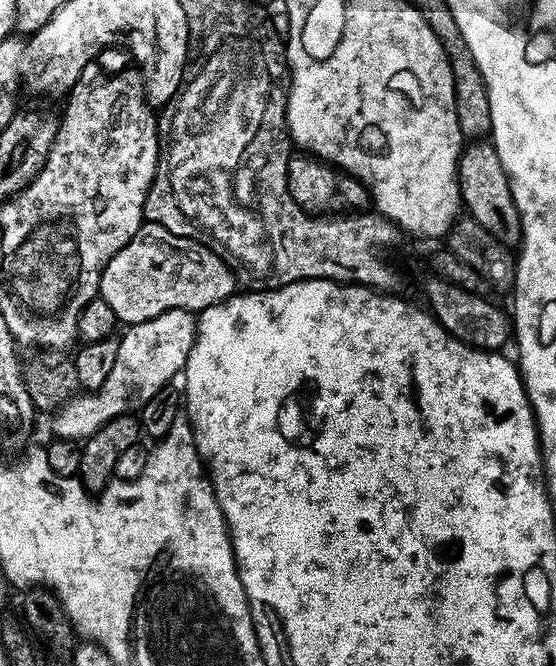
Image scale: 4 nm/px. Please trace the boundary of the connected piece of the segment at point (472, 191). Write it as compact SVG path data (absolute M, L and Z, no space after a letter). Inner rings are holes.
M476 138L465 143L460 150L460 161L456 167L456 173L460 179L460 198L467 215L478 222L478 226L483 226L485 230L490 230L494 238L498 238L503 244L509 246L519 245L520 242L520 215L518 206L514 206L514 194L510 194L510 182L506 170L502 170L502 158L498 158L498 150L487 139Z

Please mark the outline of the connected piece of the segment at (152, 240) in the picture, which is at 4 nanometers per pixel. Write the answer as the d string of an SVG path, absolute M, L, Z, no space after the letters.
M145 223L134 234L134 238L130 238L130 242L122 246L122 250L118 250L118 254L110 258L110 262L102 270L99 299L114 310L117 321L124 326L158 318L158 314L175 308L198 314L203 308L209 308L220 300L227 300L237 291L236 280L228 267L229 261L207 243L187 236L175 236L165 228Z

